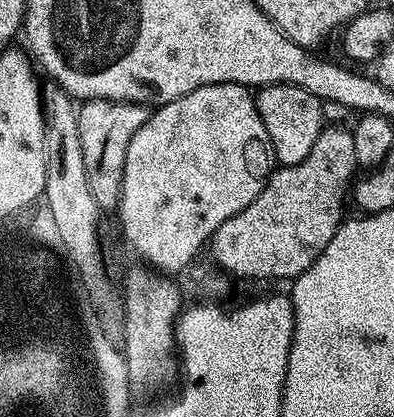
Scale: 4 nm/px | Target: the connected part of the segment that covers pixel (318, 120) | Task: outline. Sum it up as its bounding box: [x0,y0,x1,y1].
[254,82,326,166]

